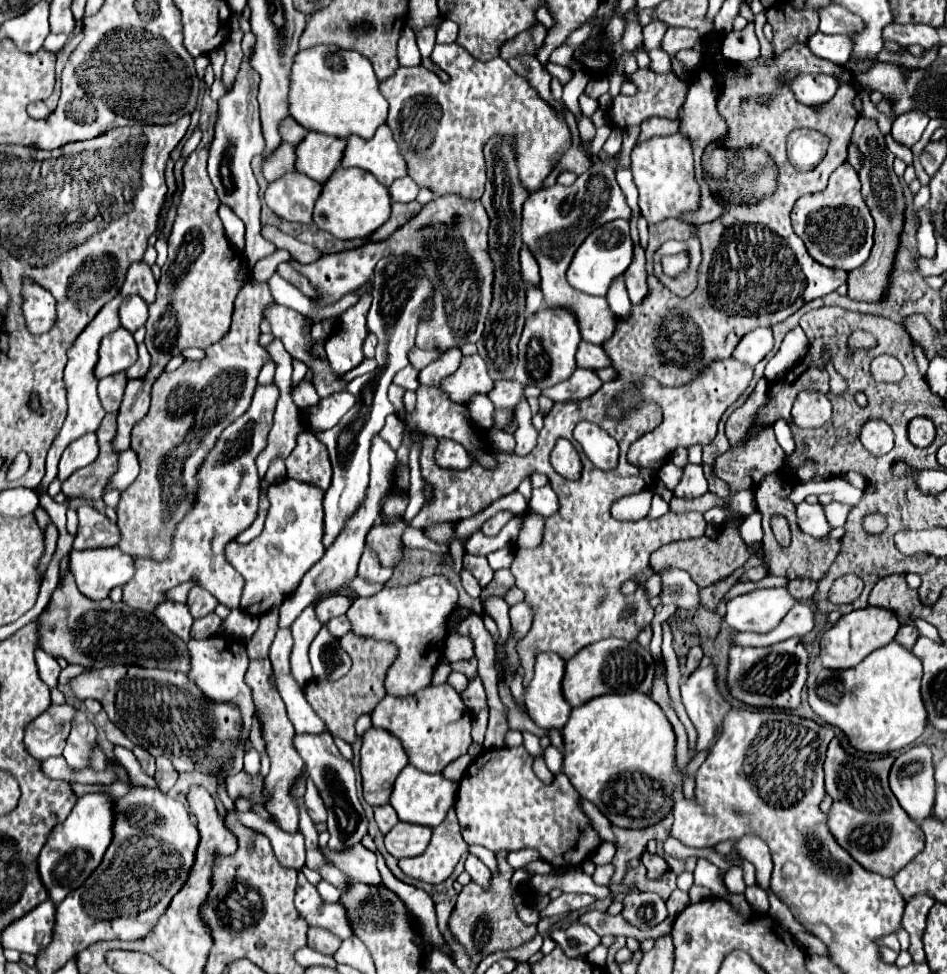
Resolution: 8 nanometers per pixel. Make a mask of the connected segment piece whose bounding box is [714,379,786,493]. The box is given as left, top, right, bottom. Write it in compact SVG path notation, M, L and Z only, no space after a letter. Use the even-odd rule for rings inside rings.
M760 379L756 389L752 391L752 395L748 397L748 401L736 409L730 419L726 421L726 437L728 437L728 443L730 443L730 449L726 453L722 453L718 459L716 459L716 465L714 465L714 471L716 475L720 475L728 487L736 493L740 489L756 489L758 483L762 481L764 475L772 473L772 471L778 471L782 465L784 465L784 457L786 453L782 451L782 447L778 445L776 437L774 437L774 429L772 427L766 427L764 431L760 431L760 439L754 439L748 435L750 427L754 427L756 419L758 419L758 411L764 407L766 403L766 393L768 393L768 385L772 387L774 381L768 381L766 379Z

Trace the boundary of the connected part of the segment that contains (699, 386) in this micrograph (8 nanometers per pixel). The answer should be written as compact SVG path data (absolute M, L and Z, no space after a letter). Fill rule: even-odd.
M722 359L700 371L696 379L684 387L668 389L668 387L656 387L654 379L644 379L644 387L640 397L644 399L654 399L662 411L664 411L664 421L650 433L642 435L636 439L628 451L628 461L634 467L644 467L654 473L660 471L660 467L666 463L668 455L676 447L692 447L692 445L708 445L716 437L718 431L718 421L722 413L746 391L754 375L754 369L748 365L740 363L738 359Z

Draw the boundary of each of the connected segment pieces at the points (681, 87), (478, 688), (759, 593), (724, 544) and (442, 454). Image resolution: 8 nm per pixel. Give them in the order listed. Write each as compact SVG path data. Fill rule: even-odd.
M638 69L628 79L638 85L638 93L634 97L616 97L614 99L614 103L610 107L610 119L612 119L612 123L616 127L620 127L620 129L632 127L632 125L642 123L648 117L668 117L668 119L676 119L678 117L678 109L686 101L688 83L680 81L674 73L660 75L660 73L654 73L650 69Z
M480 677L474 679L474 681L470 681L468 689L462 693L462 701L464 701L466 707L472 709L474 713L478 713L478 711L482 711L482 709L488 707L488 703L486 703L486 691L484 691L484 687L482 687L482 679L480 679Z
M754 589L726 603L726 623L736 631L768 633L794 607L796 599L786 589Z
M734 525L734 527L722 527L720 539L716 539L716 541L712 541L708 537L698 537L698 539L690 539L690 541L668 543L666 547L652 553L650 565L656 573L660 573L662 569L682 569L682 571L690 573L694 583L698 583L700 587L708 587L712 583L718 583L718 579L726 579L728 575L732 575L738 567L742 567L748 561L750 555L752 553L746 549L746 545L738 533L738 525Z
M438 439L438 447L434 451L434 461L436 461L436 465L446 467L446 469L452 467L454 471L466 469L468 465L472 465L468 451L452 439Z

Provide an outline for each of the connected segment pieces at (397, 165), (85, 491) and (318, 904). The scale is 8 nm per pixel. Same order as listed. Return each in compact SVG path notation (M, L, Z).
M382 125L372 139L350 135L346 141L348 145L344 149L342 167L358 167L370 171L386 187L408 175L408 167L388 125Z
M106 413L96 435L98 435L98 445L100 445L100 455L94 463L90 463L84 469L74 471L62 483L62 493L66 497L84 497L90 501L102 499L104 489L110 483L110 477L118 469L120 451L112 445L116 437L116 413Z
M301 870L298 871L294 904L312 927L326 927L342 940L353 936L344 905L340 901L326 903L324 899L320 899L316 887L308 883Z

